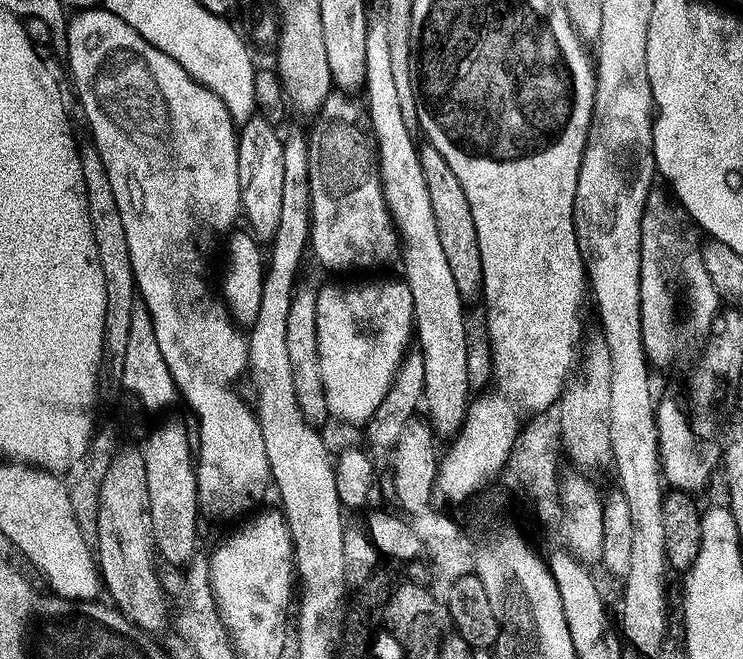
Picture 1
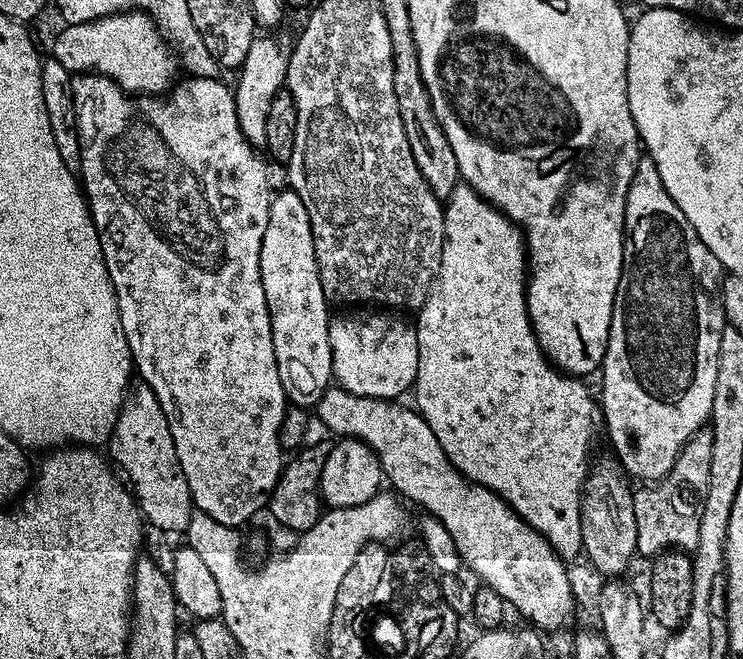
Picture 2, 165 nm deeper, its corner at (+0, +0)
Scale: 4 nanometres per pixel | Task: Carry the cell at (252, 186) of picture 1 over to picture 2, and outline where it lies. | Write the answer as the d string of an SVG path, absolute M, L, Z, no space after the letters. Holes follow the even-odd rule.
M260 34L252 40L250 50L247 51L246 58L238 70L240 76L233 87L240 129L248 143L257 150L265 147L266 120L270 115L270 105L285 87L288 77L289 49L270 36L273 35Z

